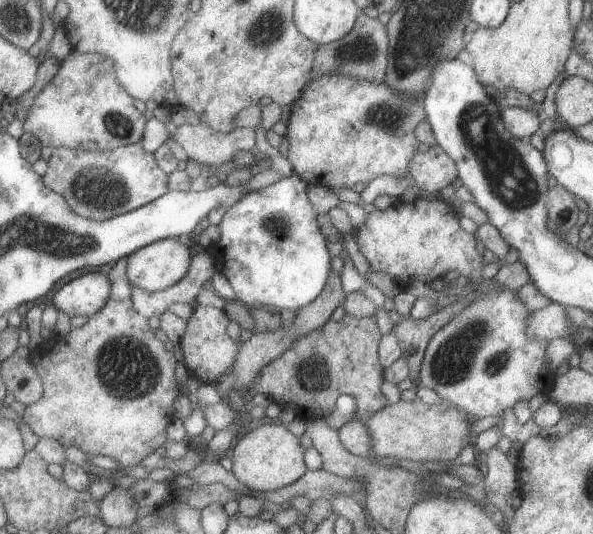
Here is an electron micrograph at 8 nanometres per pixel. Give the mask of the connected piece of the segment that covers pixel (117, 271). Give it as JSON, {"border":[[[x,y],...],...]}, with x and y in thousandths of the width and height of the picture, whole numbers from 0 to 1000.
{"border":[[[206,483],[184,507],[191,543],[172,582],[152,594],[137,614],[121,614],[88,642],[73,639],[71,650],[51,655],[51,672],[71,704],[76,734],[67,751],[46,760],[37,779],[37,788],[69,822],[91,820],[108,837],[133,839],[150,856],[179,852],[204,873],[202,886],[209,875],[236,871],[253,848],[277,837],[283,826],[283,796],[297,777],[293,751],[307,738],[298,706],[300,672],[263,631],[250,596],[228,577],[214,500],[216,483]]]}

